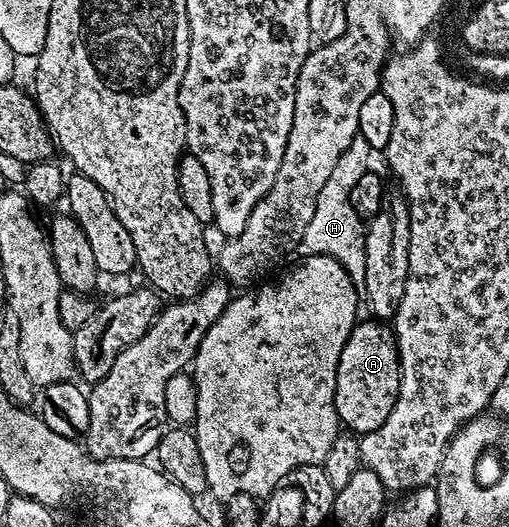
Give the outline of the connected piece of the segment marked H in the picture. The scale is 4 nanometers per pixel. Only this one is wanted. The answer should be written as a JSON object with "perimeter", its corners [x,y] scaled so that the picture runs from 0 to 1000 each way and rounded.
{"perimeter":[[[701,256],[692,264],[668,294],[664,307],[648,328],[646,342],[633,351],[625,366],[623,387],[617,393],[615,417],[601,427],[601,442],[595,444],[595,471],[611,482],[635,482],[656,486],[674,503],[682,522],[690,526],[699,552],[699,603],[707,609],[731,605],[727,567],[719,558],[719,495],[715,476],[715,419],[697,402],[695,389],[688,385],[688,364],[695,349],[721,323],[719,302],[729,296],[731,285],[719,271],[719,264]]]}

